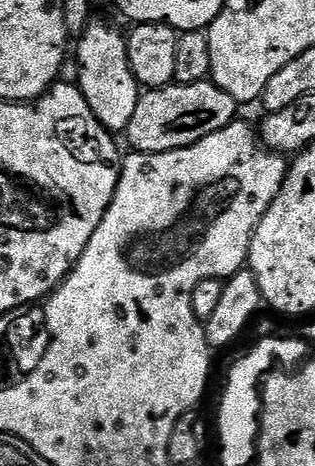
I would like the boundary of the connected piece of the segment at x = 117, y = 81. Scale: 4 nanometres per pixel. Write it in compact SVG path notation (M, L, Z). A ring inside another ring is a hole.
M91 20L90 26L77 38L78 78L76 84L82 90L92 115L96 115L98 124L103 125L112 135L125 134L132 115L136 112L136 103L140 96L140 86L132 67L128 63L126 37L118 29L113 29L106 21Z

